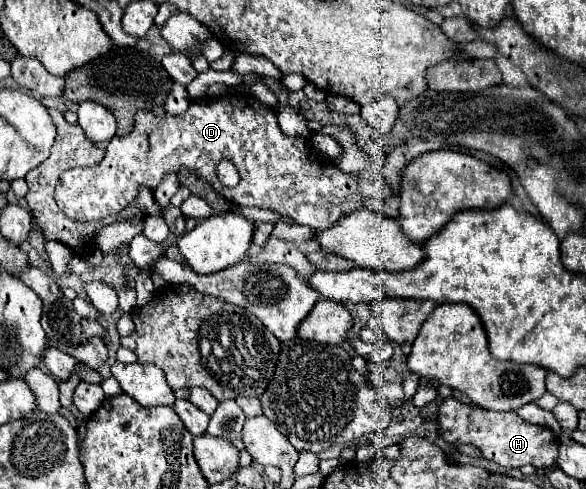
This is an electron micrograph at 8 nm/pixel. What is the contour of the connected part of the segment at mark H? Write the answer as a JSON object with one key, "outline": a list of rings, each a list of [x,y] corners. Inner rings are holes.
{"outline":[[[448,397],[438,407],[438,427],[440,435],[448,443],[468,443],[482,451],[484,459],[490,459],[506,469],[534,465],[536,469],[546,469],[556,465],[558,453],[558,437],[544,425],[532,425],[516,415],[516,411],[498,413],[498,411],[484,411],[480,407],[470,407],[454,397]]]}

